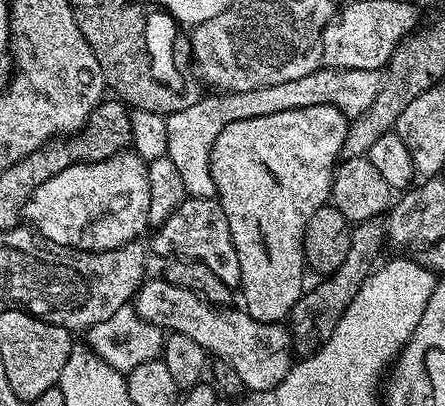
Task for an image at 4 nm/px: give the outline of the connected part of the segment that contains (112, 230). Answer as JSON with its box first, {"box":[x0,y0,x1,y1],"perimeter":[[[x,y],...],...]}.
{"box":[22,151,150,251],"perimeter":[[[127,151],[100,163],[68,167],[36,187],[22,216],[47,237],[51,246],[77,247],[82,251],[120,249],[127,241],[139,240],[150,225],[146,166],[147,162],[135,152]]]}

